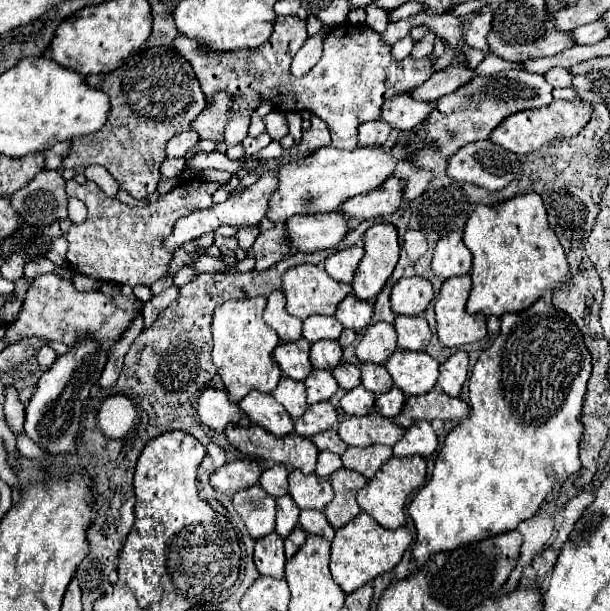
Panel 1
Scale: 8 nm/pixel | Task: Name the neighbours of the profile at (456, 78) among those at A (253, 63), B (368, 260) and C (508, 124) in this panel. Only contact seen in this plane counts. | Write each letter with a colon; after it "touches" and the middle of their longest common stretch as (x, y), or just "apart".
A: touches (422, 82)
B: apart
C: apart

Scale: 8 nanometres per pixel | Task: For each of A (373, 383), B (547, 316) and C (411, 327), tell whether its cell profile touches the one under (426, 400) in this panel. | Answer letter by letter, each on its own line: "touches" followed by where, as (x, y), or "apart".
A: apart
B: touches (466, 416)
C: apart

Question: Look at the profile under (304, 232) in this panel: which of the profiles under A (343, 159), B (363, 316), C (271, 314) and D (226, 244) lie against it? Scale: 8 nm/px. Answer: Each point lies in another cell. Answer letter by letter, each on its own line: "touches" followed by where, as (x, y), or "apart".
A: touches (310, 214)
B: apart
C: apart
D: apart

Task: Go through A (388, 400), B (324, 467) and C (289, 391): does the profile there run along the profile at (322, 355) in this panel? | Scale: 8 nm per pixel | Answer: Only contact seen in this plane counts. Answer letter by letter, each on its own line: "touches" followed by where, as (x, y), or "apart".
A: apart
B: apart
C: apart

